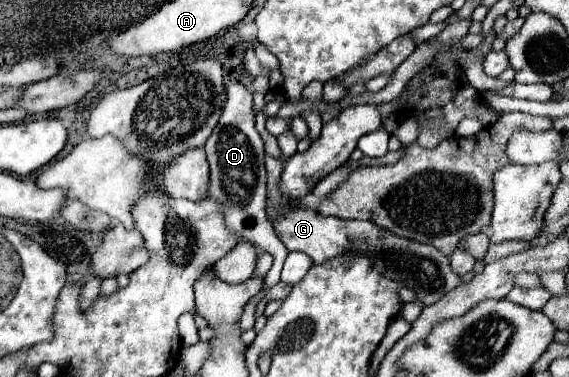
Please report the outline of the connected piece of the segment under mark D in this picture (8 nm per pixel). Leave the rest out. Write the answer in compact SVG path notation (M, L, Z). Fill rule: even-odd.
M241 83L227 85L227 101L221 111L221 119L213 129L211 137L205 143L207 161L211 167L211 181L209 181L209 197L215 197L225 205L225 223L229 229L239 233L243 241L251 241L257 249L267 251L275 257L273 267L265 275L265 289L279 283L279 275L283 269L283 261L287 257L285 245L277 239L271 221L265 213L265 183L267 171L263 163L263 139L255 129L255 111L253 111L253 95Z

